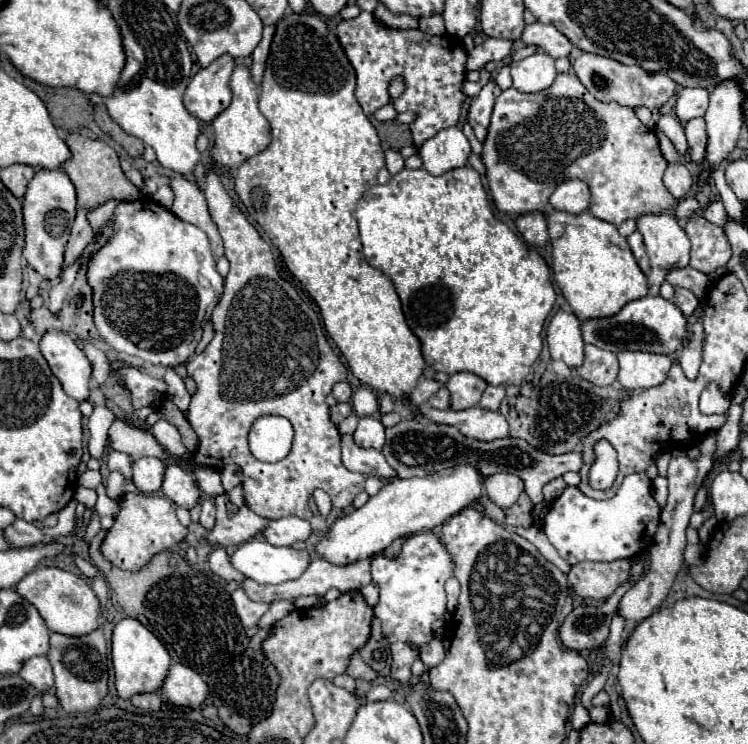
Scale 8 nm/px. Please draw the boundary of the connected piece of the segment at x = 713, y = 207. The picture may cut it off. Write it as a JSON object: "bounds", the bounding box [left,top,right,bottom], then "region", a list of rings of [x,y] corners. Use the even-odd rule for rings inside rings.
{"bounds":[704,201,726,225],"region":[[[714,201],[714,203],[708,203],[706,209],[704,209],[704,217],[714,223],[714,225],[724,225],[724,217],[726,217],[726,209],[720,201]]]}

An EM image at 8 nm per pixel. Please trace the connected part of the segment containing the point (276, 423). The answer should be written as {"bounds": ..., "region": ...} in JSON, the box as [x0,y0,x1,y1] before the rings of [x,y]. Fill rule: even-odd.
{"bounds":[250,417,292,461],"region":[[[260,417],[250,429],[250,451],[258,461],[282,461],[292,447],[292,423],[284,417]]]}

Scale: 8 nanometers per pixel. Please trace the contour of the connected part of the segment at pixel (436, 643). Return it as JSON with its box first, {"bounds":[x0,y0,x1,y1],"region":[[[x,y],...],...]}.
{"bounds":[420,637,444,669],"region":[[[434,637],[428,645],[424,645],[424,647],[422,647],[422,653],[420,653],[420,659],[422,659],[422,663],[424,663],[428,669],[436,667],[436,665],[444,659],[444,647],[442,647],[442,641]]]}

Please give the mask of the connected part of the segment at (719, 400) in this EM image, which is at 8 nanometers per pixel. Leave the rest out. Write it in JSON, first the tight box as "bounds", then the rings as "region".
{"bounds":[700,385,730,413],"region":[[[708,385],[700,395],[700,411],[702,413],[726,413],[730,407],[730,399],[716,389],[716,385]]]}

